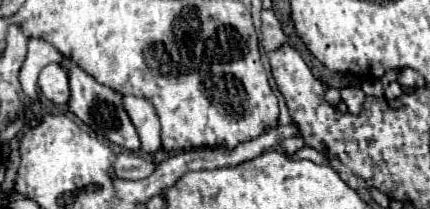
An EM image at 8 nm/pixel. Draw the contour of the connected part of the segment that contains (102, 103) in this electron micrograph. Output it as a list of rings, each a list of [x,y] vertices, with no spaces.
[[[63,59],[59,65],[67,69],[69,87],[71,87],[71,99],[69,99],[69,111],[75,113],[85,125],[89,125],[97,135],[107,137],[111,143],[117,143],[129,151],[137,151],[141,147],[139,135],[127,117],[127,111],[123,109],[123,95],[91,77],[87,71],[83,71],[79,65],[75,65],[71,59]]]

